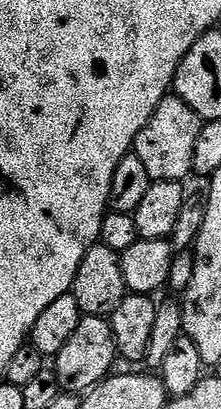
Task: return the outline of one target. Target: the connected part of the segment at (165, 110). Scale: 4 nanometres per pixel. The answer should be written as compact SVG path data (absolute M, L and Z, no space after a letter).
M167 95L155 107L155 115L139 131L139 135L133 141L132 152L147 167L147 175L152 181L180 181L186 180L185 176L193 173L193 160L195 159L195 142L199 139L199 131L202 120L183 99L176 95Z

